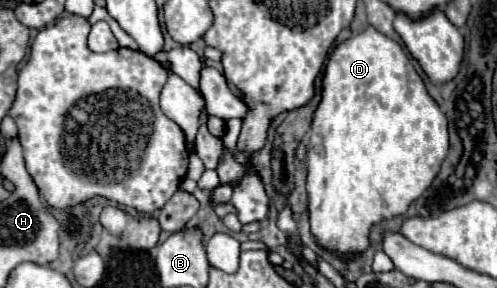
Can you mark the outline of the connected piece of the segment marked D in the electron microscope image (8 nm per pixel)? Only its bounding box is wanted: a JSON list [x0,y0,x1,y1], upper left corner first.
[306,27,448,259]

